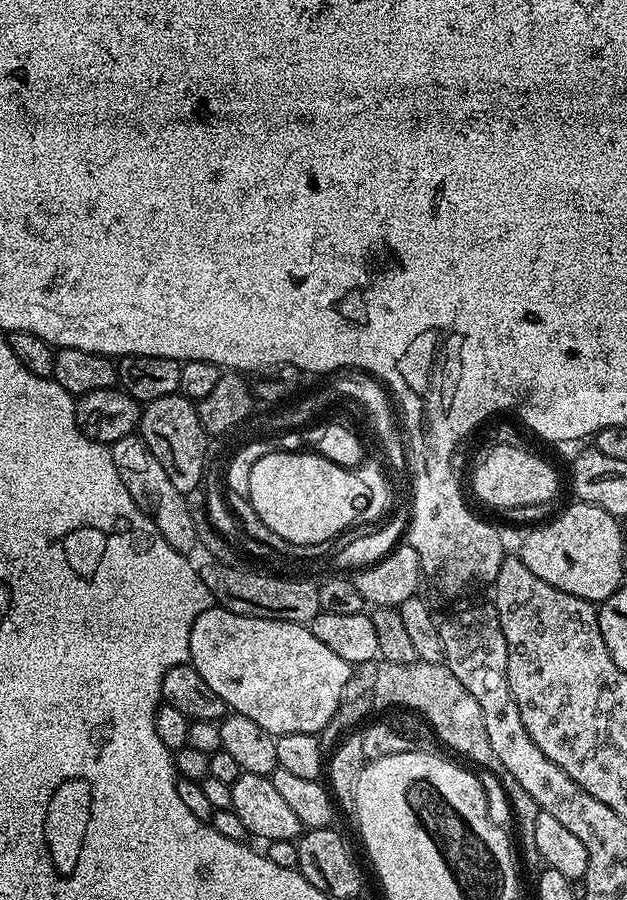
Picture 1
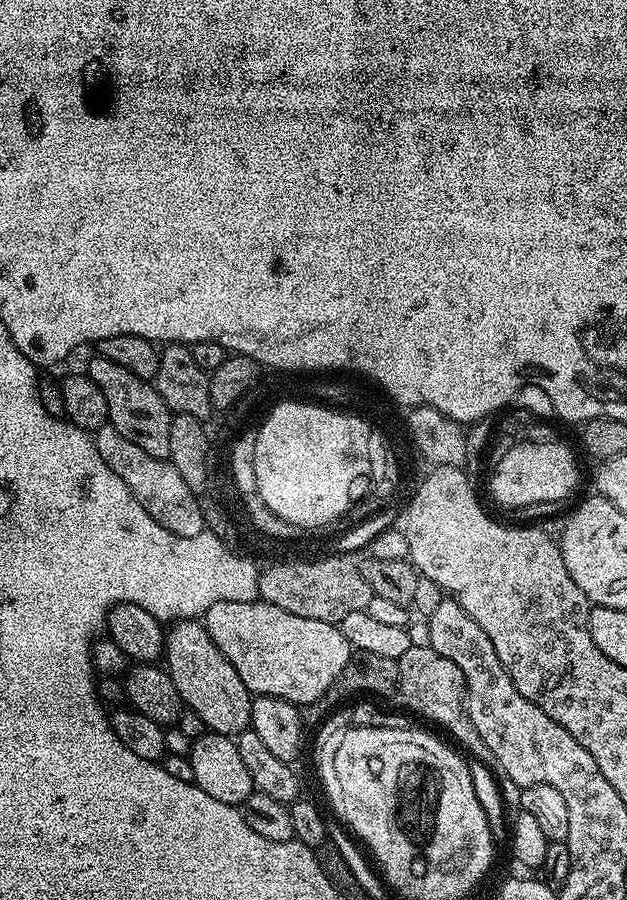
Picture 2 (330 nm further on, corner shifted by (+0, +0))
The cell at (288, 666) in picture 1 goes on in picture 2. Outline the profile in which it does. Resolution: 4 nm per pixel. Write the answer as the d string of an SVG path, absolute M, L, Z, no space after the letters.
M257 598L250 602L214 602L202 617L214 644L238 670L249 692L303 706L332 692L332 683L354 655L339 627L314 618L298 618Z

